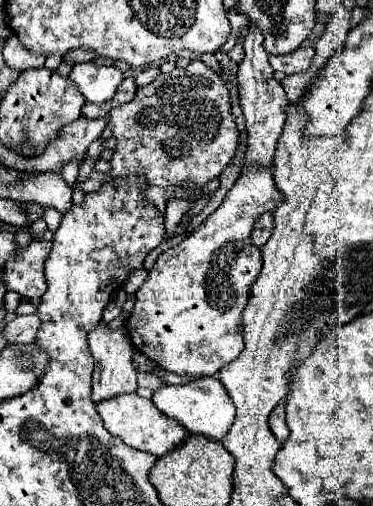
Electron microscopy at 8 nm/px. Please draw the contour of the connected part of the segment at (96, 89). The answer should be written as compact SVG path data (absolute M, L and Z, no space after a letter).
M76 63L72 67L70 79L78 85L86 101L104 103L114 97L124 75L114 65L96 65L96 63Z

